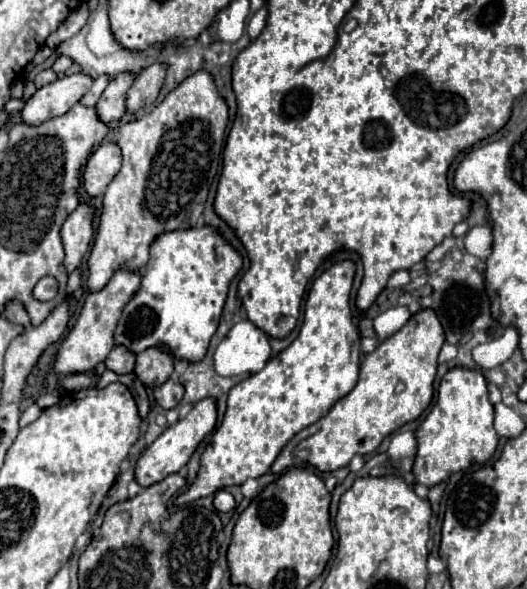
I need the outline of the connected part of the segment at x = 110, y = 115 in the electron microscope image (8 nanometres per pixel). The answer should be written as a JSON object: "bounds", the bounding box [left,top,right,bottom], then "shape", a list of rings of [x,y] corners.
{"bounds":[96,73,136,125],"shape":[[[122,73],[114,81],[110,81],[110,85],[102,93],[100,101],[96,103],[96,115],[98,115],[98,119],[102,119],[102,123],[110,125],[110,123],[120,121],[120,117],[122,117],[122,113],[126,109],[124,107],[126,91],[130,89],[134,79],[136,77],[130,75],[130,73]]]}

